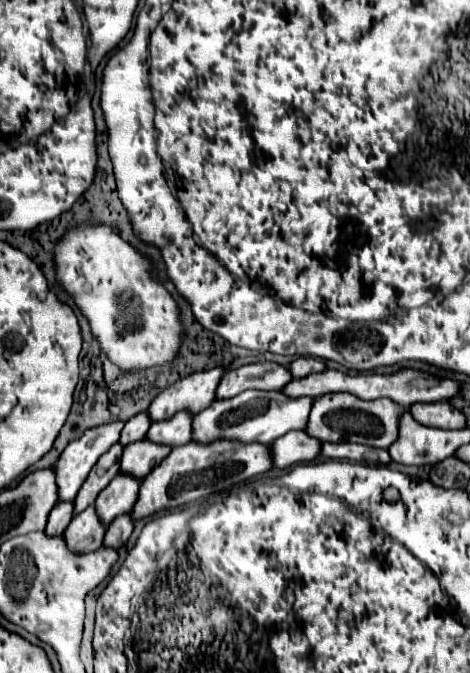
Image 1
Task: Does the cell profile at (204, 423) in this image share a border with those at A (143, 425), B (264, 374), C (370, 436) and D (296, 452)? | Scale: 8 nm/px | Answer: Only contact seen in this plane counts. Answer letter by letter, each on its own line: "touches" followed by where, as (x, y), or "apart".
A: apart
B: touches (249, 389)
C: touches (309, 413)
D: touches (287, 432)

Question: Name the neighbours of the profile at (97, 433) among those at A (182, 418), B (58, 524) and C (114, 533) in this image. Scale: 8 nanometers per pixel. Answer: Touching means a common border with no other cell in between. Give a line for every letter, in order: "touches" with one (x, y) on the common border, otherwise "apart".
A: apart
B: touches (66, 500)
C: apart

